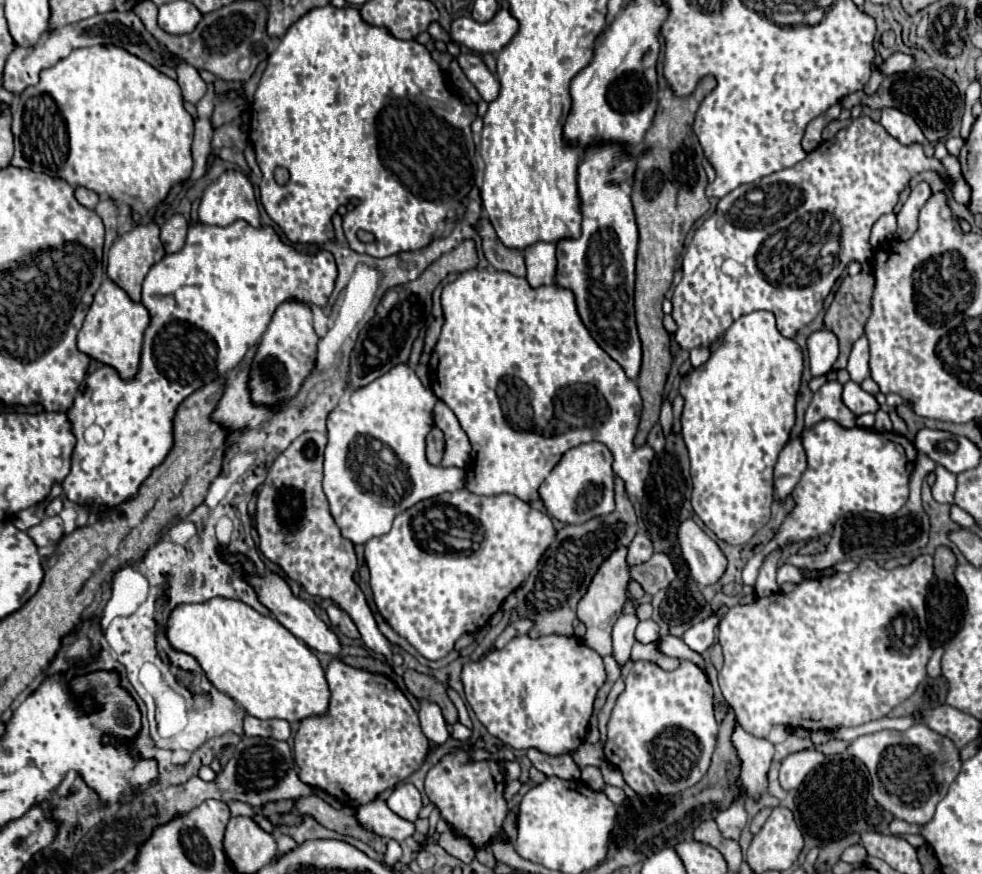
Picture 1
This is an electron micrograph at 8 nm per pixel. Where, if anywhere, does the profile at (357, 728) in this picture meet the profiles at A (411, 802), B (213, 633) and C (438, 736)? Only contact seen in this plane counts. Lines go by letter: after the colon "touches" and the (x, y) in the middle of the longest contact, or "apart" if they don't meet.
A: touches (400, 782)
B: touches (329, 701)
C: touches (421, 728)

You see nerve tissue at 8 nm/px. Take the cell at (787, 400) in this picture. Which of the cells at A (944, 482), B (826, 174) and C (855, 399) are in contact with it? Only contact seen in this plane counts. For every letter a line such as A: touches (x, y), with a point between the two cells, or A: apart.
A: apart
B: touches (755, 311)
C: apart

